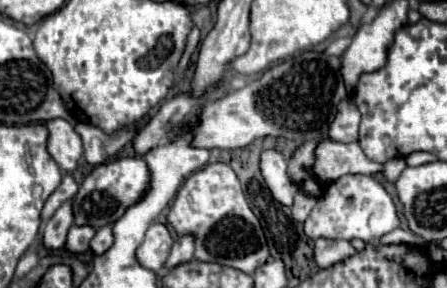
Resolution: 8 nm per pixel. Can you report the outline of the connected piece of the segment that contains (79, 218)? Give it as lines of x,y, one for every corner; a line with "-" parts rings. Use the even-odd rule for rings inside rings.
127,157
127,159
117,159
111,163
97,165
83,181
79,187
73,203
73,217
75,225
89,225
93,229
101,229
107,223
115,223
129,205
135,205
145,191
149,189
149,169
143,157

